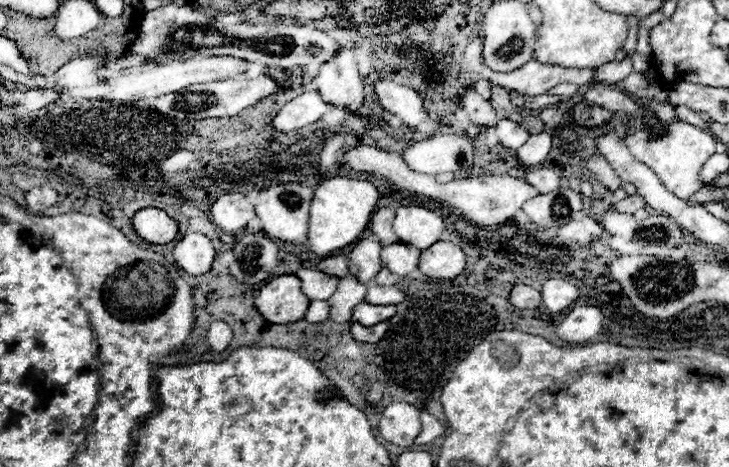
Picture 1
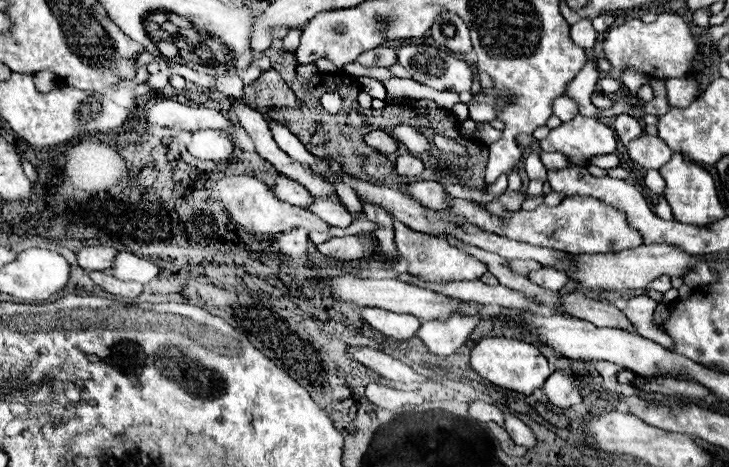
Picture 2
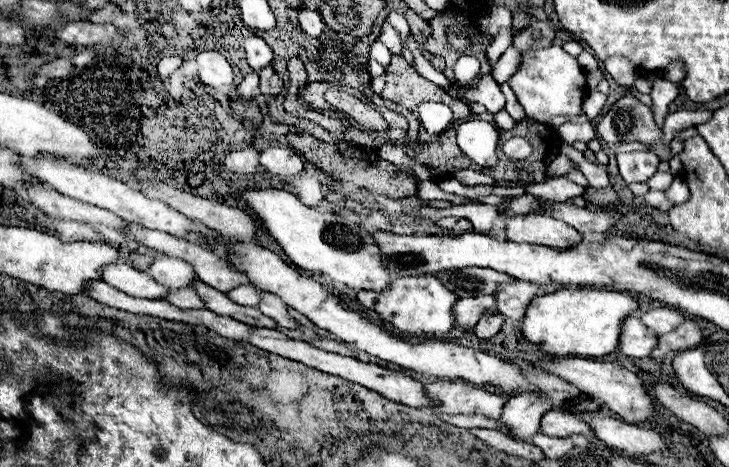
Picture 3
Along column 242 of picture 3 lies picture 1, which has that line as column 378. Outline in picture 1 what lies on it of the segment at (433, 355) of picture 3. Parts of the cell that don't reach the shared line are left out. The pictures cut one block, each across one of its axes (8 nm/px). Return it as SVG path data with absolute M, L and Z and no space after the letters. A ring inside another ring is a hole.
M364 238L364 240L356 242L352 252L348 254L350 276L354 276L360 284L368 284L370 280L374 280L382 268L380 250L382 250L382 246L376 240Z

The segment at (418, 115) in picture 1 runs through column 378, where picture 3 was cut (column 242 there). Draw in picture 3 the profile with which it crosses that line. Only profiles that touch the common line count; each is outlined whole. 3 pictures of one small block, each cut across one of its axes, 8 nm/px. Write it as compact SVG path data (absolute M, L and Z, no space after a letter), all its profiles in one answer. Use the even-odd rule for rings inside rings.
M256 72L246 74L246 78L242 80L242 84L236 86L236 92L238 92L238 98L242 102L250 102L258 94L258 74Z

